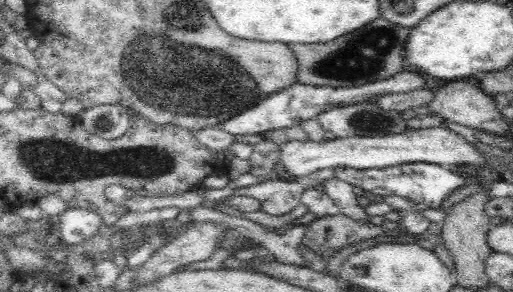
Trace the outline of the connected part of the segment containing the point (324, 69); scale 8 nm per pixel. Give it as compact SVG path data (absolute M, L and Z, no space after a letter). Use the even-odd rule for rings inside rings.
M376 19L368 27L350 31L344 37L336 37L330 43L314 43L314 45L292 43L288 48L292 50L298 71L296 71L296 82L314 87L360 87L392 77L395 73L401 72L404 67L402 60L402 49L406 45L411 29L401 25L388 22L386 19ZM372 27L384 31L376 45L372 43Z

